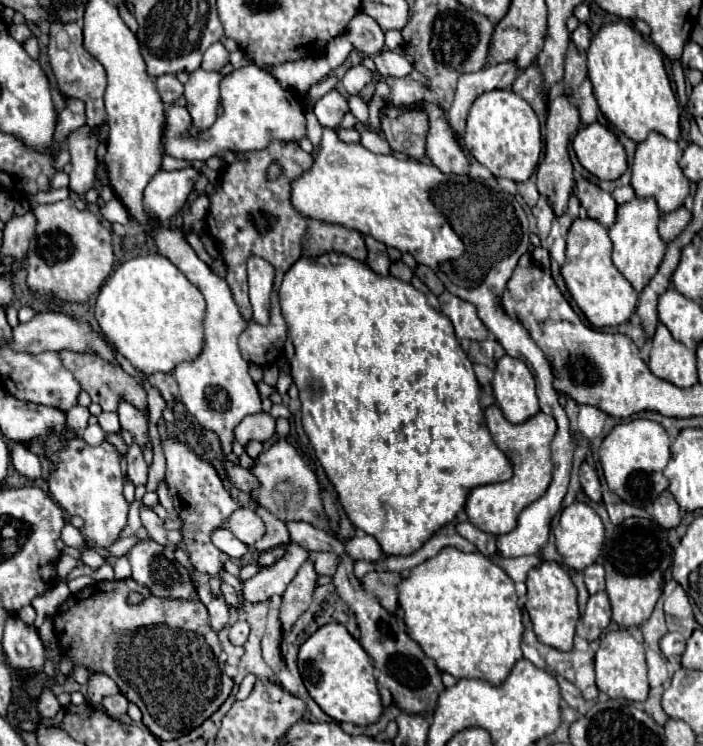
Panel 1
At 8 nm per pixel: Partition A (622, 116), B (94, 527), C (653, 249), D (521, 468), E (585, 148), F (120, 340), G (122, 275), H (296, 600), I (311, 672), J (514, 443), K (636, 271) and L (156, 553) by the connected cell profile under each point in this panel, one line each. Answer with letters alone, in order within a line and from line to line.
A
B
C K
D J
E
F G
H
I
L

